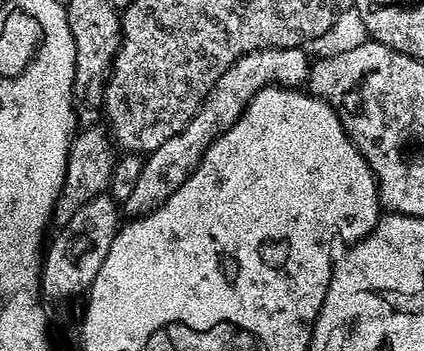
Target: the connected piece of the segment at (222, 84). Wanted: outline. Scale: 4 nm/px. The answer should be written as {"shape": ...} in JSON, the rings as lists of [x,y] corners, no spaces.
{"shape":[[[286,48],[285,50],[255,50],[242,56],[210,88],[206,100],[194,112],[190,124],[182,128],[177,138],[166,140],[162,148],[153,150],[144,158],[144,167],[138,176],[138,184],[134,184],[134,192],[122,203],[122,210],[128,216],[143,216],[158,209],[167,198],[174,196],[178,188],[182,188],[184,181],[196,170],[196,165],[208,150],[208,146],[219,136],[225,134],[242,116],[242,112],[250,104],[250,100],[265,86],[299,87],[307,83],[310,78],[310,58],[304,55],[300,48]]]}

